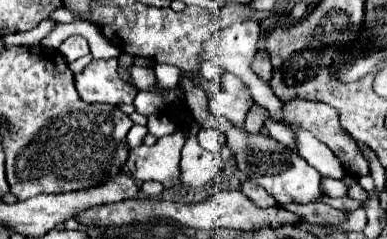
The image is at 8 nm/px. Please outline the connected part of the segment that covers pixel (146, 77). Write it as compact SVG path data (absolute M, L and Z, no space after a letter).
M127 67L127 77L133 85L137 85L141 91L149 91L155 87L155 73L151 69L143 69L143 67Z

